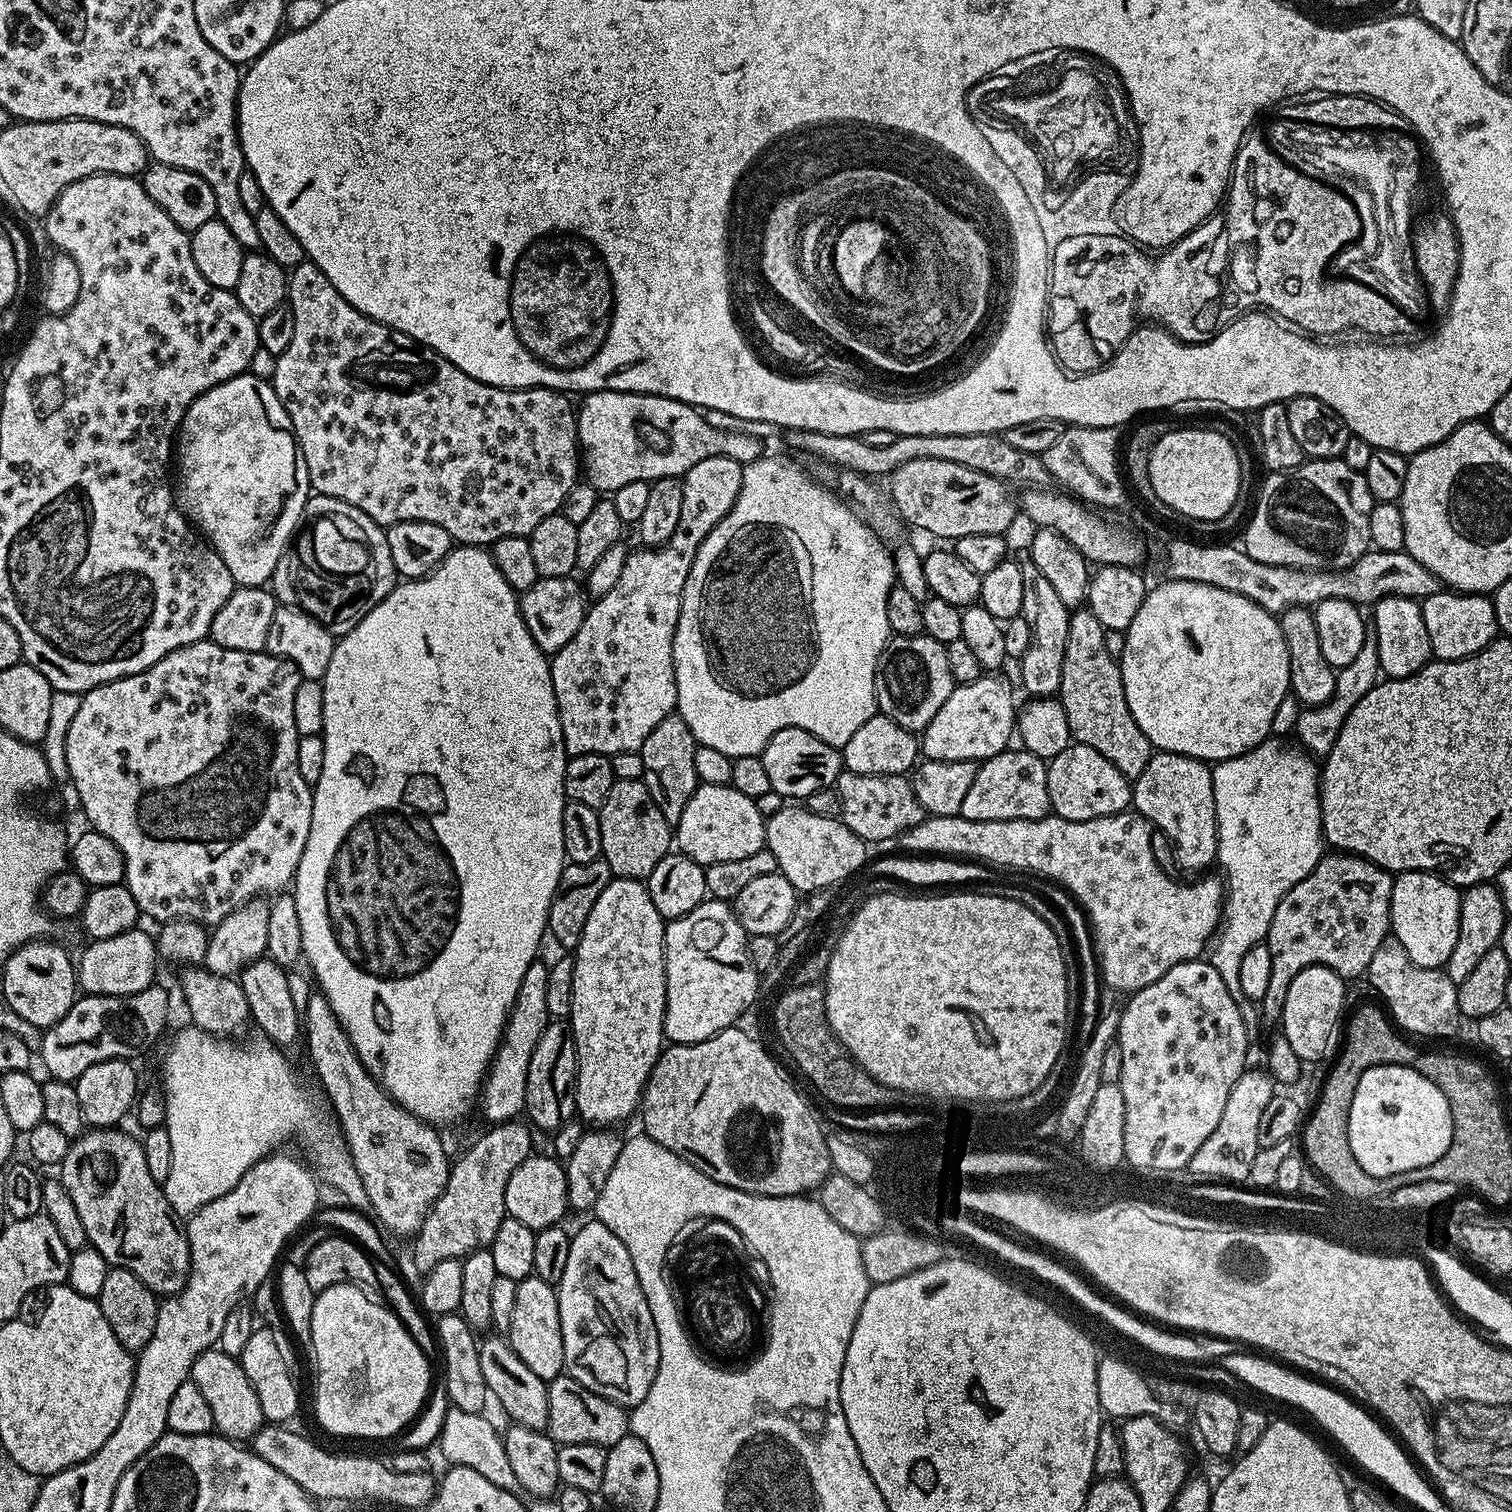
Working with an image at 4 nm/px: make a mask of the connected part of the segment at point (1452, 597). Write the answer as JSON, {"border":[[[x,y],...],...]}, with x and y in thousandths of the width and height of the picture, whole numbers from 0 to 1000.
{"border":[[[953,390],[940,398],[943,417],[946,419],[947,433],[950,437],[966,437],[979,431],[985,424],[990,423],[991,416],[988,401],[981,393],[969,393],[962,390]]]}

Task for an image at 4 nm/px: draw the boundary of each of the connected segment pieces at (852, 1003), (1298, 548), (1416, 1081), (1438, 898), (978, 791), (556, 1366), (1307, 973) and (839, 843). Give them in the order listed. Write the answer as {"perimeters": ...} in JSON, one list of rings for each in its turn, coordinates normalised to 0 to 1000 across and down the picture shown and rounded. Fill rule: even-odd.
{"perimeters":[[[[627,589],[625,593],[597,593],[595,589],[591,591],[586,591],[583,593],[575,593],[566,603],[563,604],[560,609],[560,613],[556,618],[556,621],[553,622],[550,627],[550,633],[548,637],[548,642],[545,644],[544,653],[545,654],[545,667],[546,668],[546,673],[548,679],[550,683],[556,688],[556,691],[559,693],[571,706],[575,709],[581,716],[583,716],[587,720],[595,721],[598,722],[603,722],[604,724],[608,724],[610,726],[620,725],[622,728],[634,728],[633,729],[651,728],[652,729],[661,729],[663,728],[675,727],[677,724],[681,724],[684,721],[687,721],[687,718],[692,715],[692,711],[694,710],[701,698],[704,698],[704,687],[706,685],[706,659],[708,655],[706,653],[706,640],[705,636],[703,636],[702,626],[700,625],[698,616],[688,607],[684,604],[683,602],[680,601],[676,597],[669,596],[665,593],[655,593],[653,589],[649,590],[638,590],[640,589]]],[[[865,303],[856,311],[839,312],[837,315],[833,329],[831,331],[831,337],[825,344],[825,350],[823,351],[821,358],[823,365],[827,366],[827,369],[845,374],[884,378],[886,376],[892,376],[905,364],[907,358],[906,337],[909,331],[901,312],[893,311],[888,303]]],[[[912,704],[906,709],[902,709],[898,713],[898,718],[896,721],[896,729],[893,729],[892,745],[893,761],[896,766],[898,766],[898,771],[903,774],[908,779],[930,776],[933,774],[938,774],[946,771],[956,761],[959,761],[960,755],[960,737],[959,729],[956,729],[956,724],[948,718],[948,716],[940,714],[935,705]]],[[[927,577],[921,581],[919,616],[925,620],[925,623],[927,623],[927,628],[933,631],[933,636],[935,636],[935,639],[955,640],[957,638],[962,623],[964,623],[966,592],[966,588],[948,577]]],[[[665,496],[650,503],[636,530],[636,540],[649,544],[658,542],[688,542],[696,537],[694,525],[692,522],[692,505],[678,496]]],[[[354,843],[343,847],[343,856],[340,858],[340,872],[337,872],[337,880],[335,882],[337,890],[361,914],[373,907],[373,891],[372,890],[372,874],[369,869],[368,852]]],[[[866,639],[861,642],[858,647],[856,647],[856,649],[853,649],[848,670],[848,685],[851,689],[853,689],[853,694],[856,694],[856,697],[858,697],[858,700],[863,704],[870,704],[878,698],[884,698],[885,690],[888,687],[888,673],[890,667],[890,651],[889,646],[877,639]]],[[[524,534],[526,534],[513,535],[505,546],[507,560],[512,565],[515,576],[529,591],[552,588],[553,585],[562,581],[571,573],[574,566],[572,556],[567,555],[555,541],[543,541],[536,538],[533,534]]]]}

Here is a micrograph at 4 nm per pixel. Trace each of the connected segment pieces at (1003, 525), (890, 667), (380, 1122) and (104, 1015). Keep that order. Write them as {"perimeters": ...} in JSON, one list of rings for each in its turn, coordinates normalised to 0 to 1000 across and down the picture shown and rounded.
{"perimeters":[[[[607,303],[604,306],[599,306],[599,308],[594,308],[587,318],[589,333],[594,339],[595,343],[616,354],[622,354],[624,358],[632,358],[634,356],[642,353],[664,353],[666,349],[673,344],[673,333],[669,328],[667,321],[665,318],[657,316],[655,313],[647,313],[647,311],[639,311],[639,308],[634,308],[634,306],[620,306],[620,303]]],[[[612,420],[590,421],[585,427],[583,433],[579,438],[579,468],[585,474],[588,474],[594,480],[606,485],[610,485],[615,475],[623,470],[626,462],[628,462],[631,450],[628,446],[628,437],[626,436],[626,428],[618,422]]],[[[213,657],[204,658],[200,667],[200,688],[204,690],[206,706],[222,735],[226,755],[234,769],[235,780],[241,785],[241,791],[246,798],[245,804],[252,813],[257,812],[262,817],[274,818],[296,781],[298,765],[296,767],[288,749],[290,748],[261,729],[239,705],[229,681]]],[[[105,652],[88,659],[54,658],[44,671],[27,687],[25,701],[36,714],[50,716],[61,704],[90,700],[108,683],[111,677],[111,656]]]]}

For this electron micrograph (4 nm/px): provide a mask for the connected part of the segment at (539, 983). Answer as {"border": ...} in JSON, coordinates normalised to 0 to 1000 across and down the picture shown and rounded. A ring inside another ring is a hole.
{"border":[[[355,634],[348,642],[345,649],[343,651],[343,657],[340,660],[340,665],[336,671],[333,683],[331,685],[331,690],[323,703],[323,710],[317,718],[316,735],[323,740],[323,744],[334,743],[335,741],[342,740],[347,735],[348,729],[348,710],[351,710],[351,700],[353,700],[353,692],[356,692],[356,687],[364,677],[361,668],[361,647],[363,638]]]}

